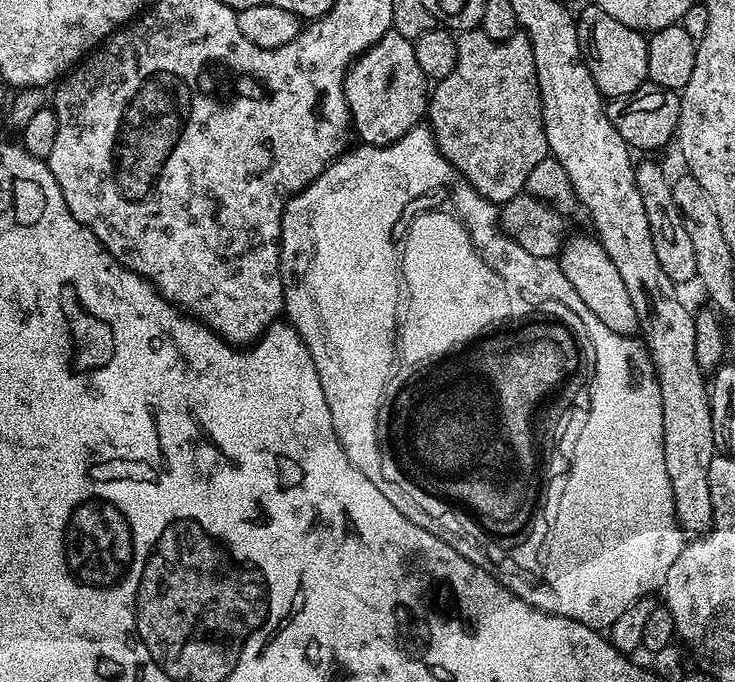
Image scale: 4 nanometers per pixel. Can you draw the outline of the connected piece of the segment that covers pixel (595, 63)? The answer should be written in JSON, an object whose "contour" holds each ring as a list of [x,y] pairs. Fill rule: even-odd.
{"contour":[[[589,6],[578,12],[576,29],[584,61],[601,96],[605,98],[631,96],[646,83],[648,80],[646,70],[648,42],[645,33],[634,30],[630,26],[622,26],[618,18],[610,18],[606,10],[595,6]]]}

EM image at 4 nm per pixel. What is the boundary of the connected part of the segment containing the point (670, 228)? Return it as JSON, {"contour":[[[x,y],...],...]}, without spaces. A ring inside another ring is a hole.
{"contour":[[[652,158],[644,159],[648,160],[639,161],[639,163],[636,164],[636,185],[638,186],[638,194],[642,194],[642,206],[646,206],[646,218],[650,218],[650,234],[654,238],[654,254],[658,254],[658,262],[661,264],[662,270],[666,270],[666,274],[672,279],[673,284],[683,286],[687,280],[690,280],[690,282],[696,280],[694,245],[691,244],[690,238],[686,234],[686,222],[682,222],[682,214],[678,210],[678,202],[674,202],[670,176],[667,176],[667,174],[652,161]]]}

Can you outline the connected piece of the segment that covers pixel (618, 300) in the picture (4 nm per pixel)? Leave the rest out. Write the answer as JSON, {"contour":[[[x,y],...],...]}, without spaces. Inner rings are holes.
{"contour":[[[569,235],[558,253],[558,259],[562,274],[566,274],[570,286],[578,290],[580,304],[598,314],[598,318],[607,326],[609,332],[620,338],[628,338],[637,331],[638,321],[634,314],[634,302],[630,302],[630,294],[618,275],[618,269],[615,268],[614,262],[610,262],[610,254],[606,254],[595,235]]]}

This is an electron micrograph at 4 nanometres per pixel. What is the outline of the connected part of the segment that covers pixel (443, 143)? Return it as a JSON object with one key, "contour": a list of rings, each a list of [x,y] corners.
{"contour":[[[479,30],[461,31],[456,36],[456,45],[458,62],[446,78],[435,81],[428,97],[426,124],[432,129],[438,150],[462,173],[470,187],[499,206],[525,191],[530,170],[549,155],[534,50],[527,35],[495,40]]]}

